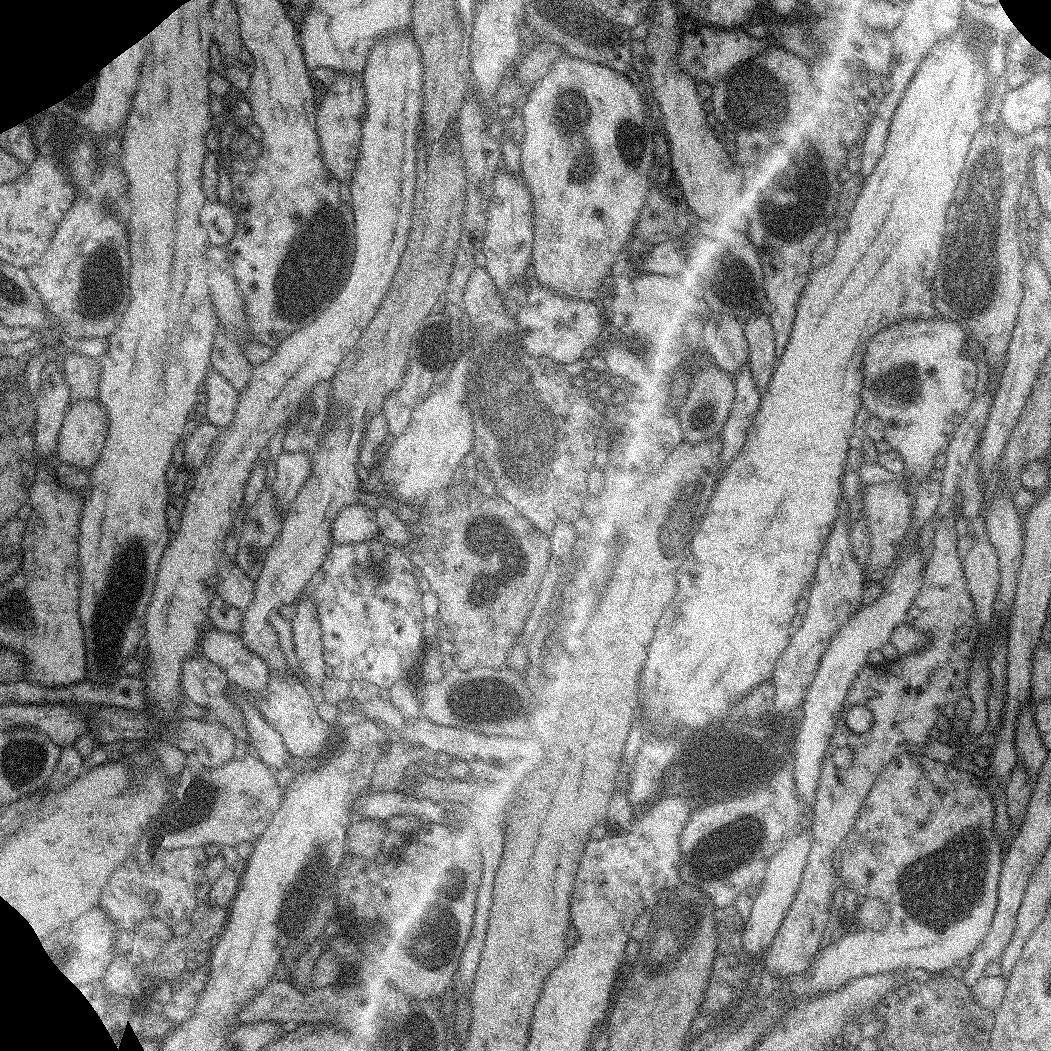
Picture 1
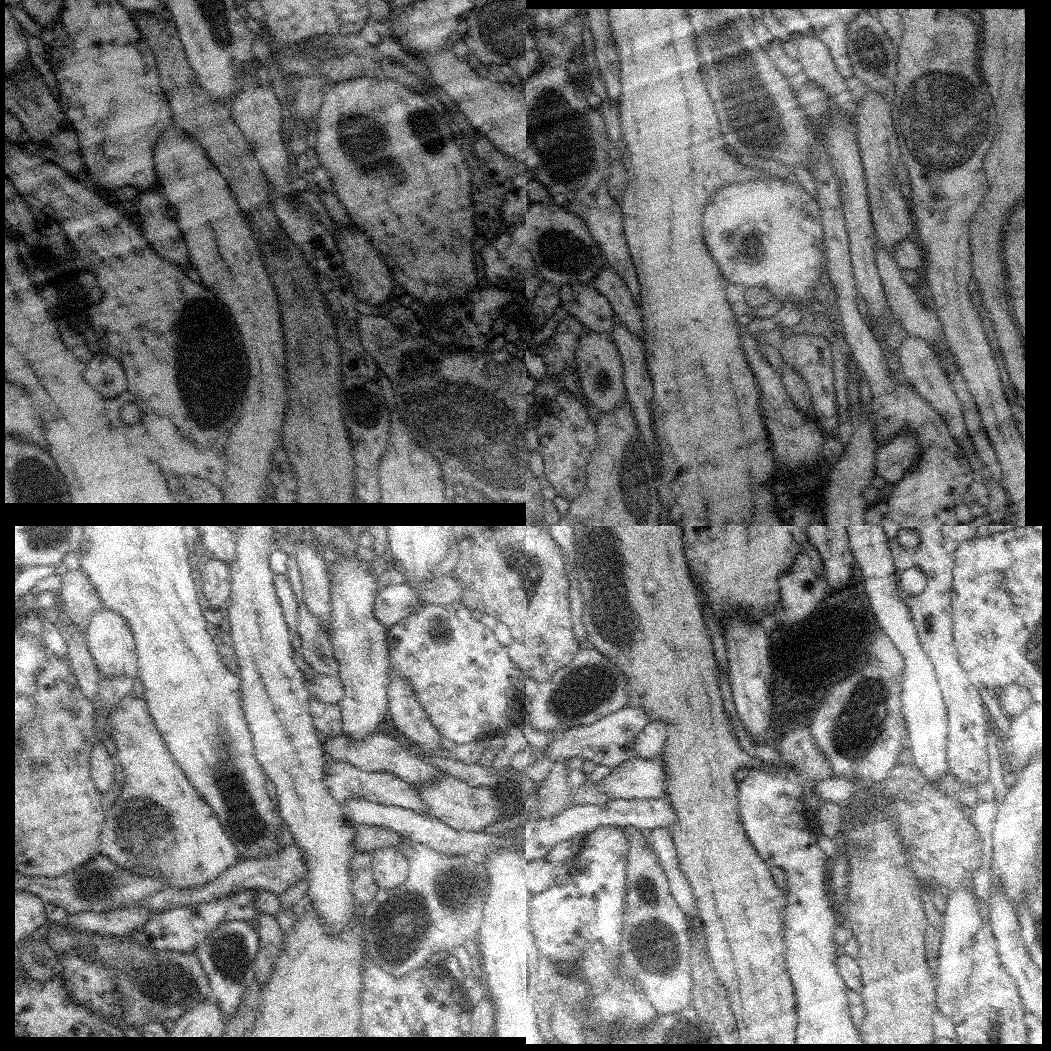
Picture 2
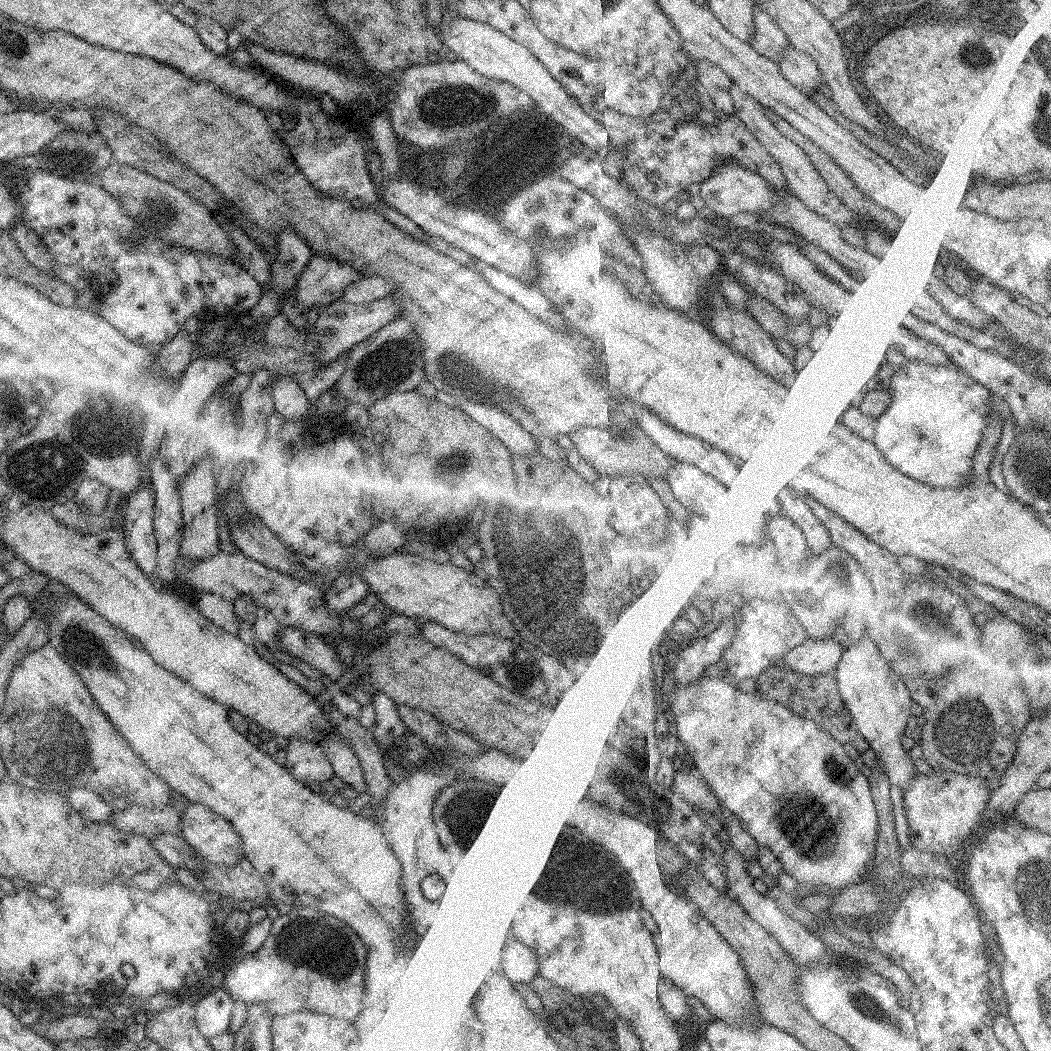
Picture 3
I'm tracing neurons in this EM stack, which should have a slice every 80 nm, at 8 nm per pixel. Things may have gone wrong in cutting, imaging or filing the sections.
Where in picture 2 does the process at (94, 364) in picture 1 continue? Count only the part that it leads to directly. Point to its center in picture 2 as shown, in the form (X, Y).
(79, 600)

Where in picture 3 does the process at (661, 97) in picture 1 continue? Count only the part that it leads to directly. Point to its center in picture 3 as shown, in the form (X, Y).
(877, 701)

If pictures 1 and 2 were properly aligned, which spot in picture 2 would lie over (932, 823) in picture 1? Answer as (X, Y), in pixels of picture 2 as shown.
(1023, 589)

